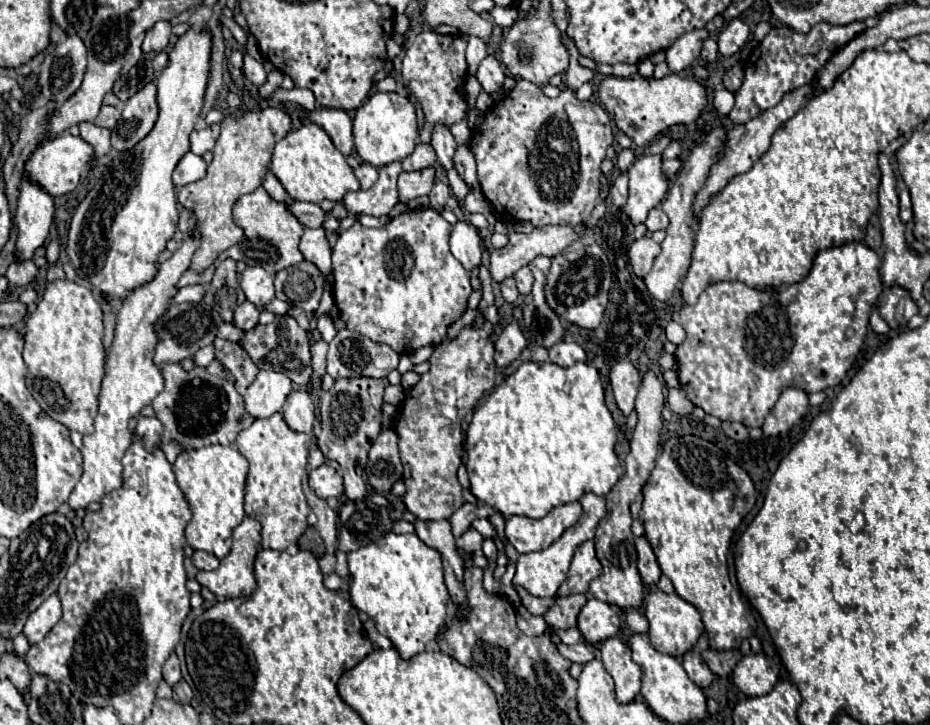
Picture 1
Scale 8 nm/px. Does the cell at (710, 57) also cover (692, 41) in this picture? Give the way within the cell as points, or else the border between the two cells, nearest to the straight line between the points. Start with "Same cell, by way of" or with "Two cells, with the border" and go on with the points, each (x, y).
Two cells, with the border (700, 61), (699, 56), (701, 53), (702, 43), (704, 43), (704, 41), (708, 39), (708, 37), (711, 35)

